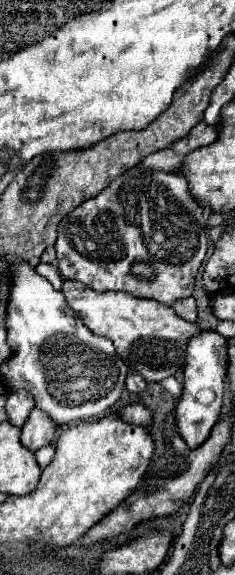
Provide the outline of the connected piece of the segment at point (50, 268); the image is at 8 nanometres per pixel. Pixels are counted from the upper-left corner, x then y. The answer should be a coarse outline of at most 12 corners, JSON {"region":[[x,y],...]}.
{"region":[[41,262],[35,270],[61,290],[63,278],[53,264]]}

